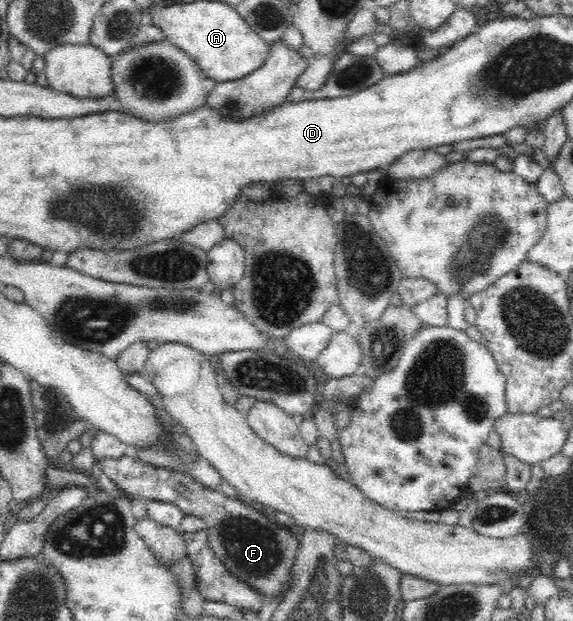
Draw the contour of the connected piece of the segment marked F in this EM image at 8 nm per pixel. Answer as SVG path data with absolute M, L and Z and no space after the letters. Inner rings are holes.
M132 453L121 458L99 459L99 463L115 482L116 491L122 492L124 497L137 495L171 503L183 514L201 518L206 524L210 547L229 573L251 590L260 592L264 599L277 598L283 602L283 596L292 586L291 568L299 550L298 530L286 528L267 512L257 511L237 498L228 497L221 490L205 488L185 472L148 465Z

